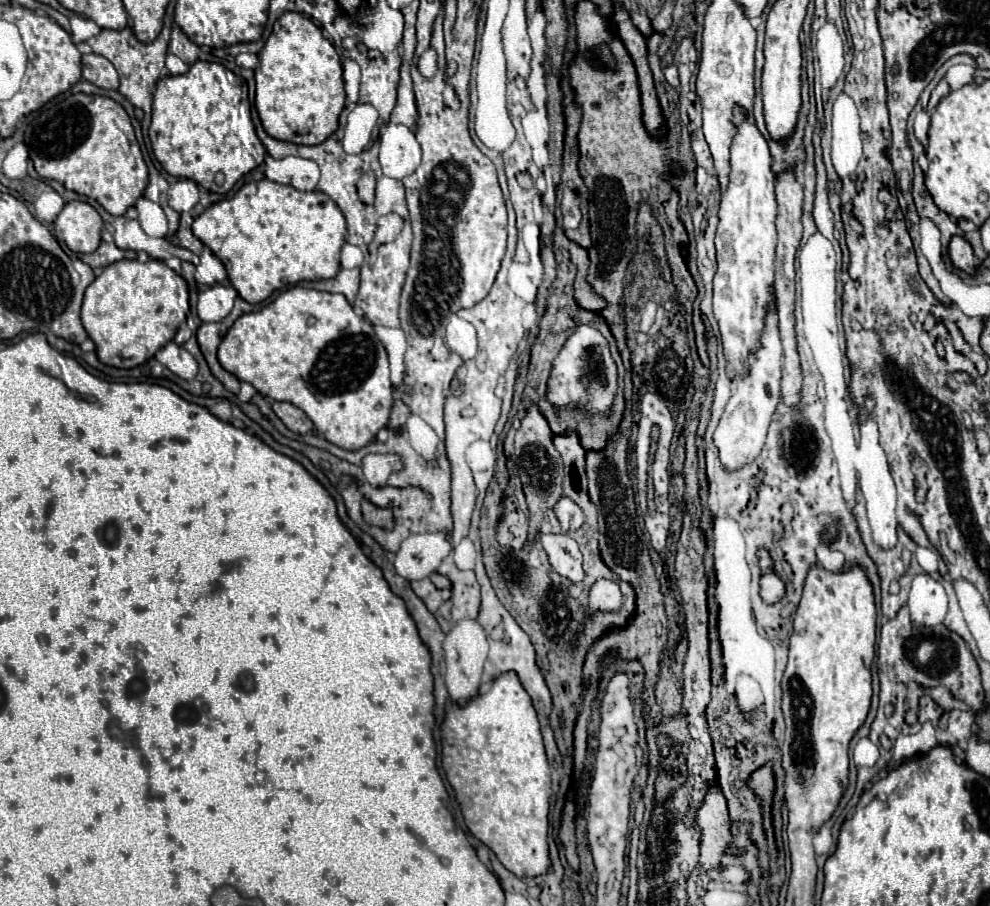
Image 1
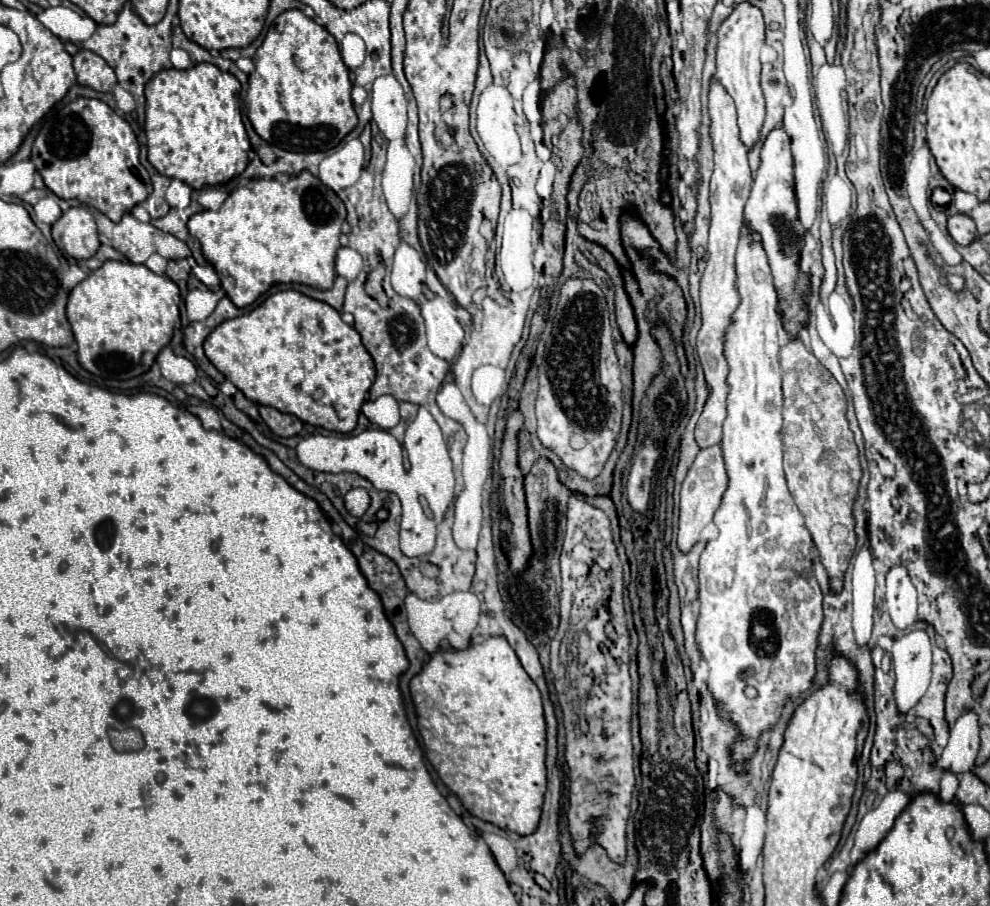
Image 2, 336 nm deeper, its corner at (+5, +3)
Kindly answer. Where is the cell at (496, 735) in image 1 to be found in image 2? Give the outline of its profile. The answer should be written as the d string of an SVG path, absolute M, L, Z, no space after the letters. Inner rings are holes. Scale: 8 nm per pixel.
M488 637L462 651L438 651L424 665L422 673L410 681L410 691L426 757L444 785L458 795L466 811L504 831L514 831L522 837L532 835L538 827L546 793L546 725L540 691L522 669L508 641L504 637Z

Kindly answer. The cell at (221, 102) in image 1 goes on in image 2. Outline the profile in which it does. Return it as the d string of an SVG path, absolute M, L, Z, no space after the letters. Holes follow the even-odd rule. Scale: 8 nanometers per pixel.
M196 63L190 69L164 69L146 83L146 137L148 161L158 173L180 179L192 189L228 183L248 165L250 140L242 122L238 95L241 84L232 73L220 71L212 63Z

